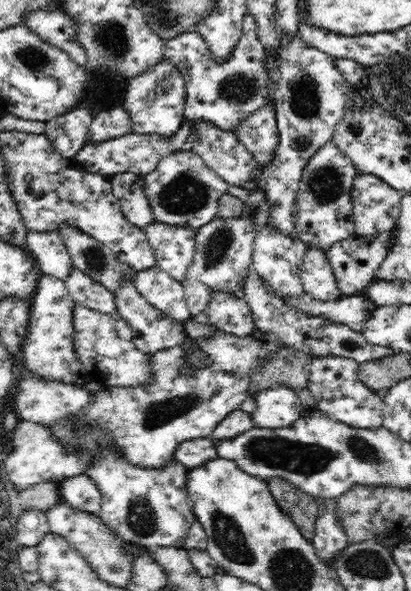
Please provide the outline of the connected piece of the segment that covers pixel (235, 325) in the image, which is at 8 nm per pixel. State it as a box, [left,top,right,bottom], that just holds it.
[204,292,258,338]

